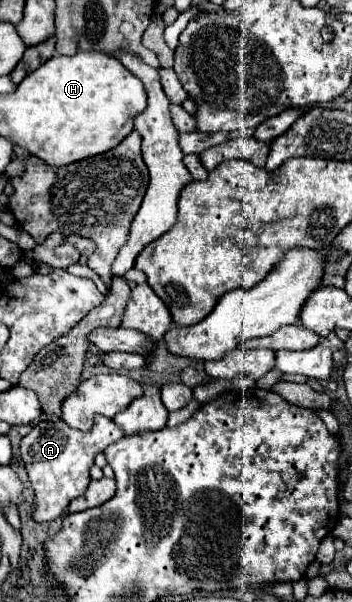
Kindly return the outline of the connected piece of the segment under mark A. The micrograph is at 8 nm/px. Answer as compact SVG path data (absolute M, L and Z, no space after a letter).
M96 417L96 423L88 433L70 429L60 419L44 419L36 427L32 427L32 431L20 443L20 455L30 485L34 489L32 519L38 523L58 519L62 511L66 511L68 503L86 491L90 483L90 467L94 465L96 453L104 451L110 443L118 441L120 437L120 427L116 427L116 423L108 417Z

